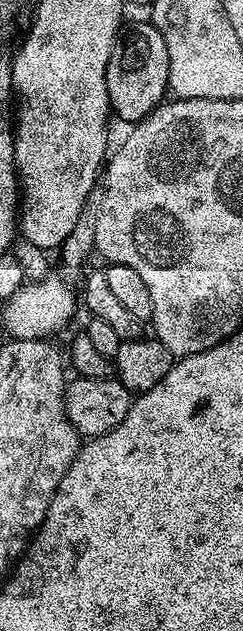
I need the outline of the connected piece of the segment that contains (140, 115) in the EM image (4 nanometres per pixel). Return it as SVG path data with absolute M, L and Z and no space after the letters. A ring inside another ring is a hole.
M151 22L132 23L121 30L106 65L106 93L111 114L122 122L137 124L165 102L168 90L166 41Z

